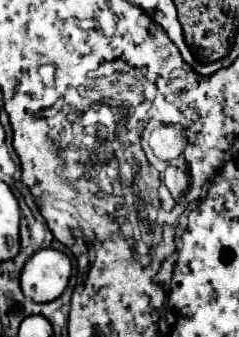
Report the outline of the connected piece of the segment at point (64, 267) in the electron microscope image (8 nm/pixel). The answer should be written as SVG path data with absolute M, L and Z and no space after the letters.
M50 248L38 250L24 266L20 276L20 286L26 298L34 302L52 302L68 286L72 266L66 254Z

